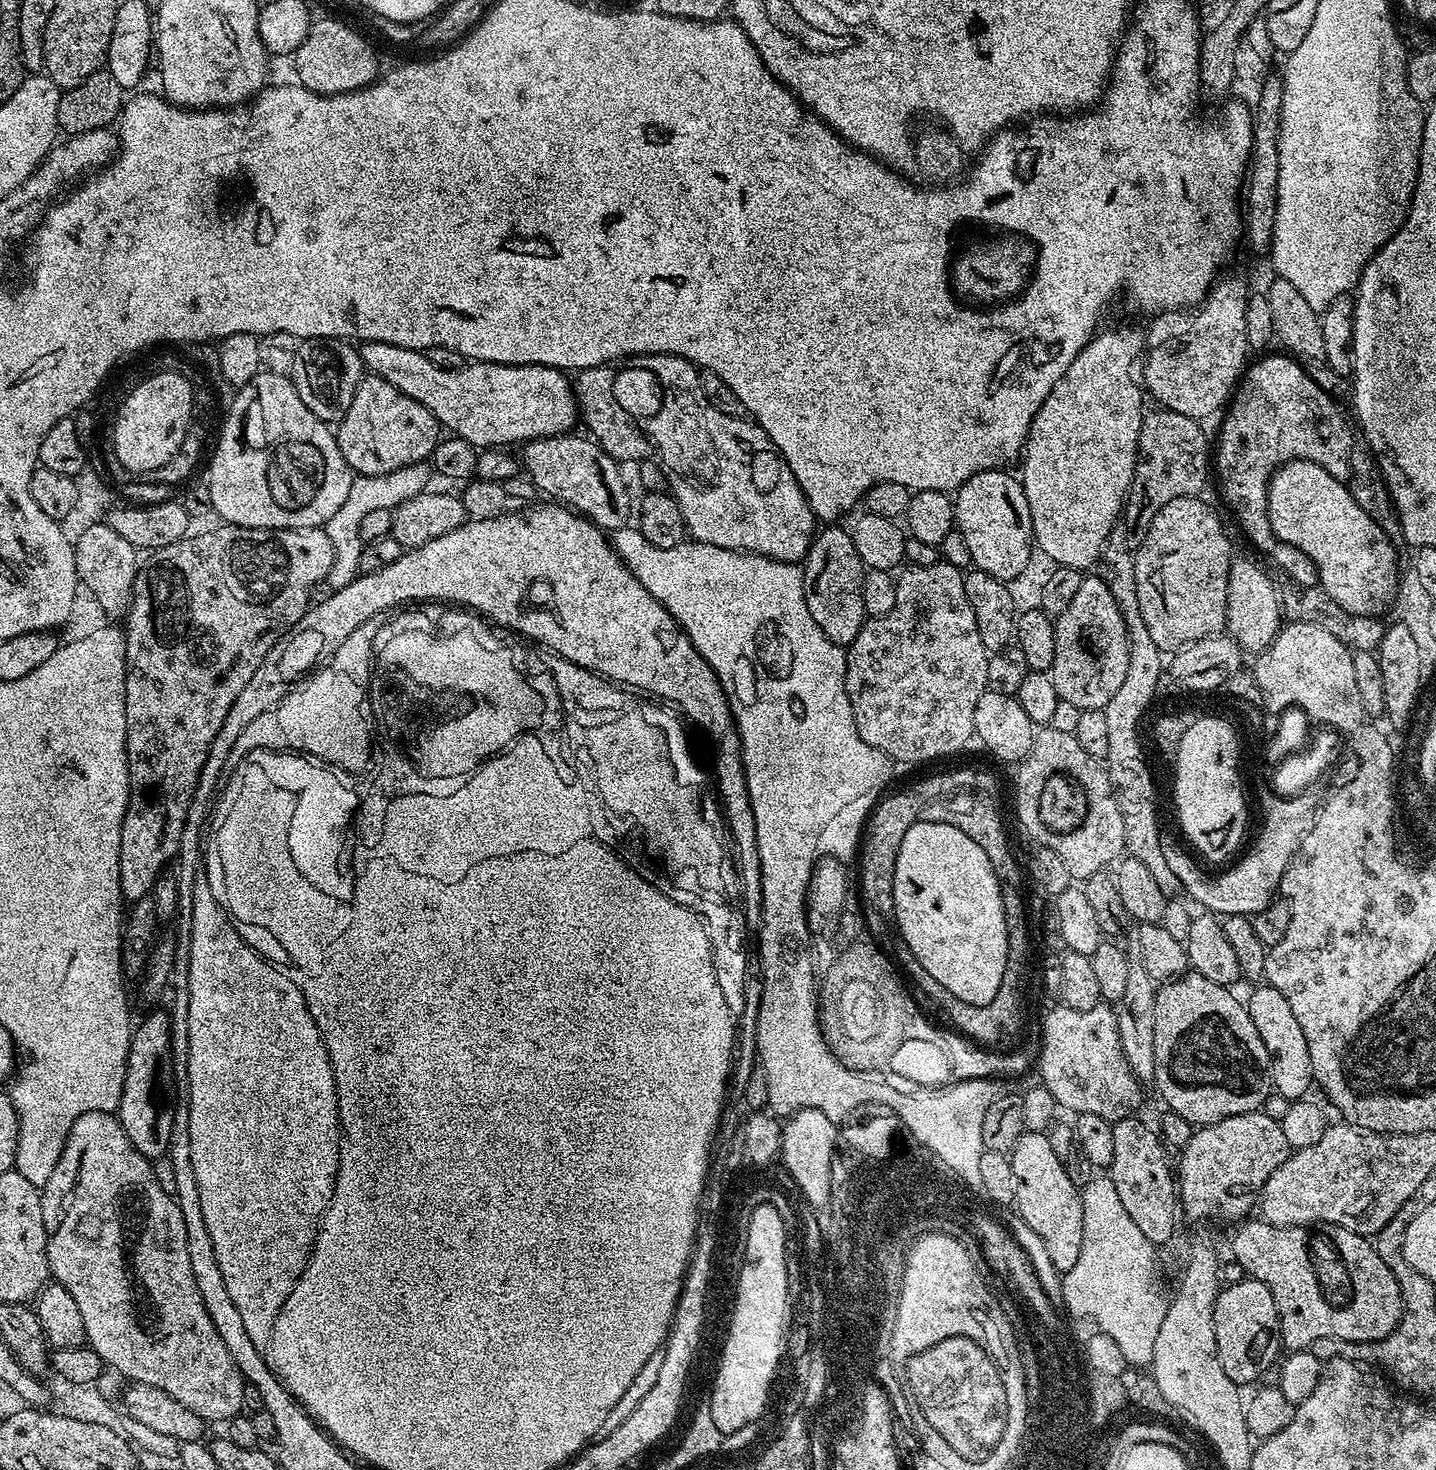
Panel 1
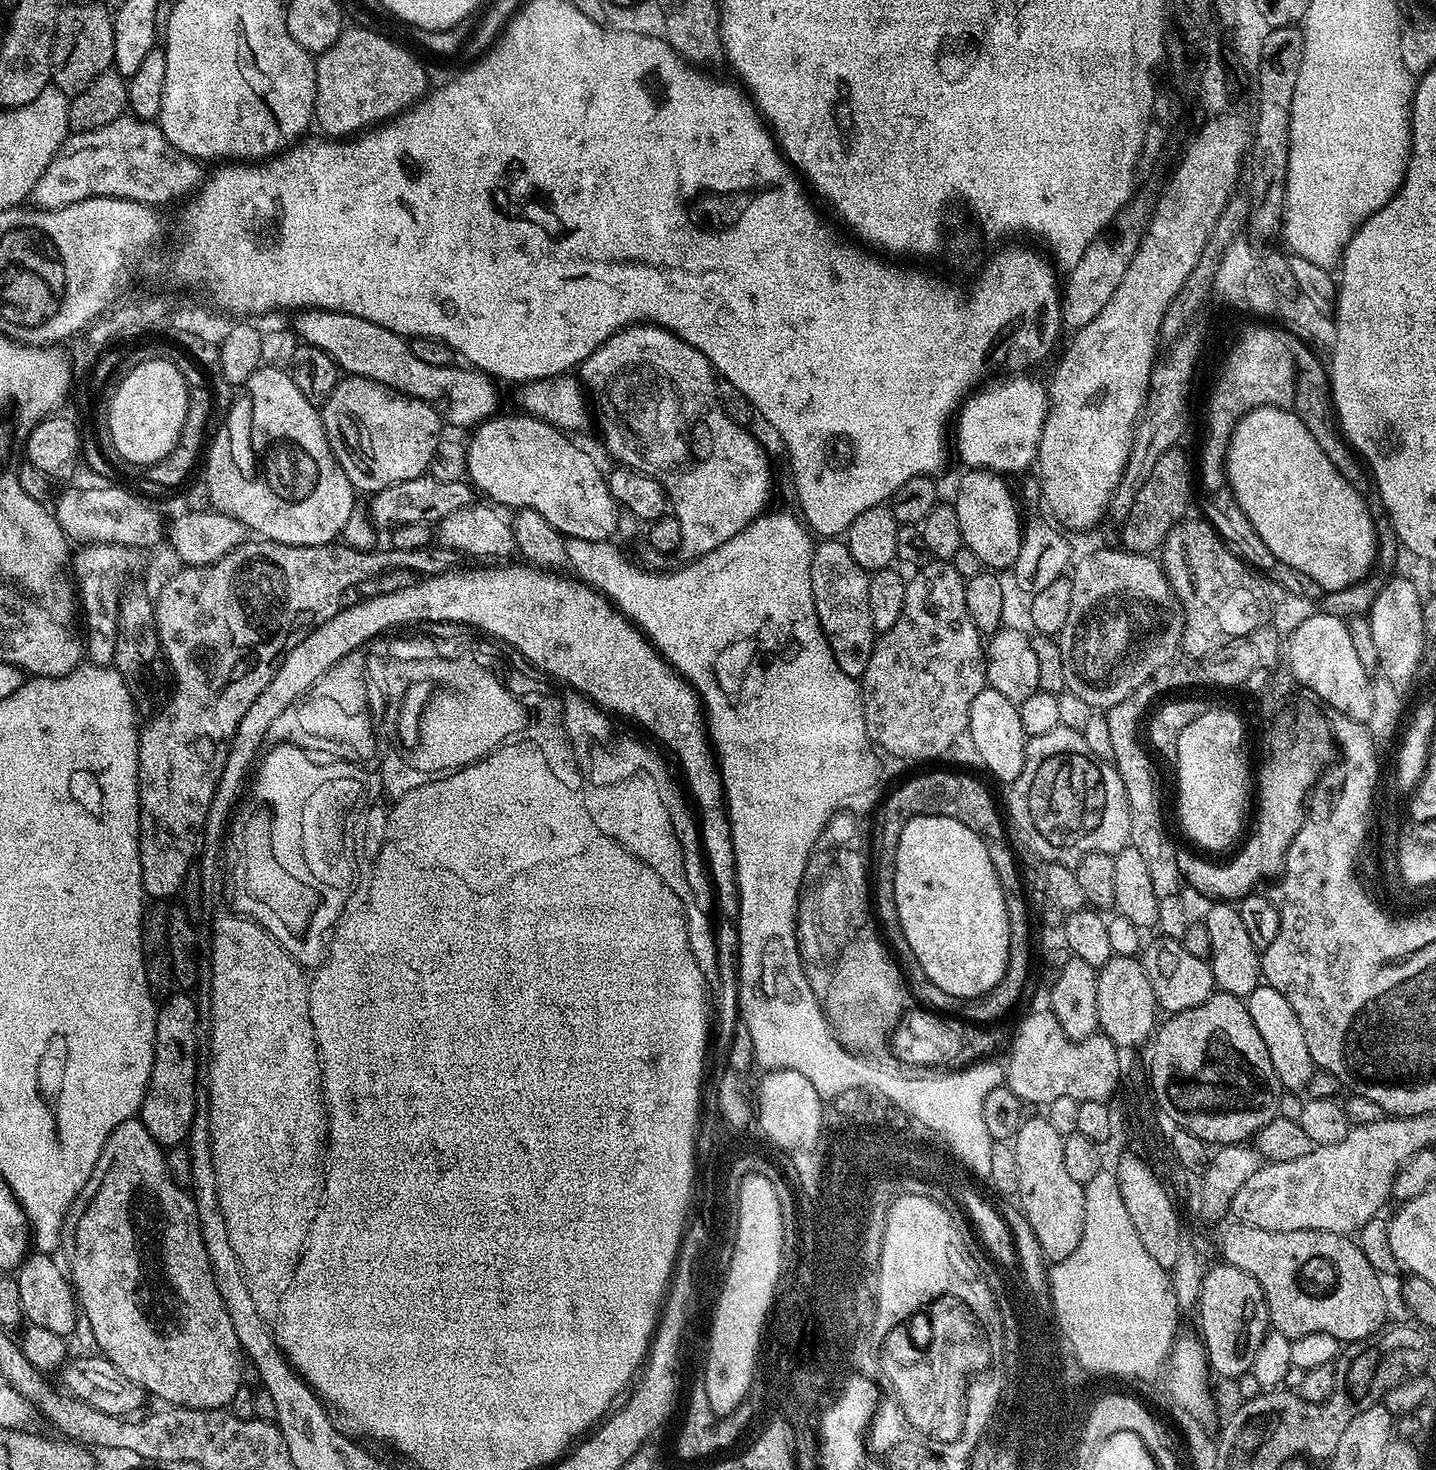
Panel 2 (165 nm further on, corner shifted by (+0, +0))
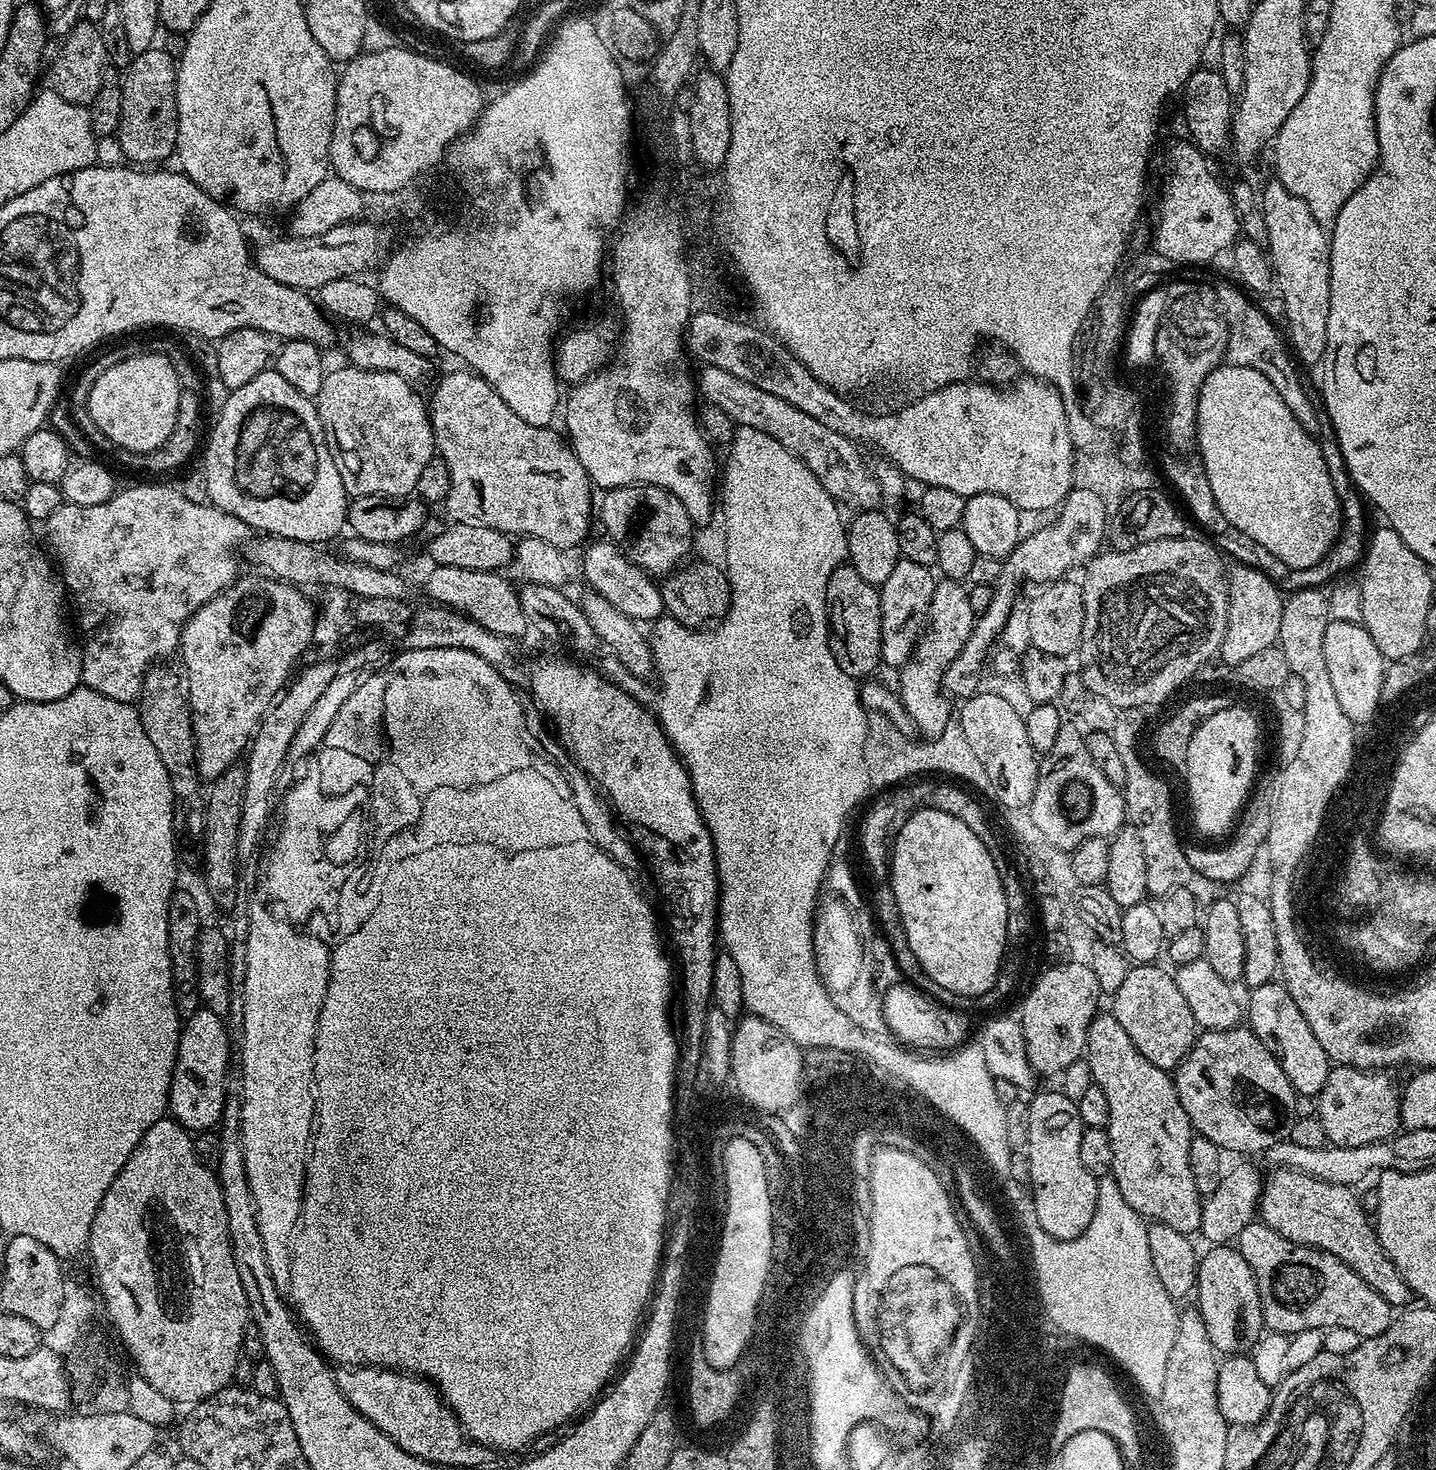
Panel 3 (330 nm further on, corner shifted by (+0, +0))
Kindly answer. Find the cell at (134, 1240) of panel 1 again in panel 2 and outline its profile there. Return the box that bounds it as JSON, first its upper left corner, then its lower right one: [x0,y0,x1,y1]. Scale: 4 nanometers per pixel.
[62,1118,242,1408]

